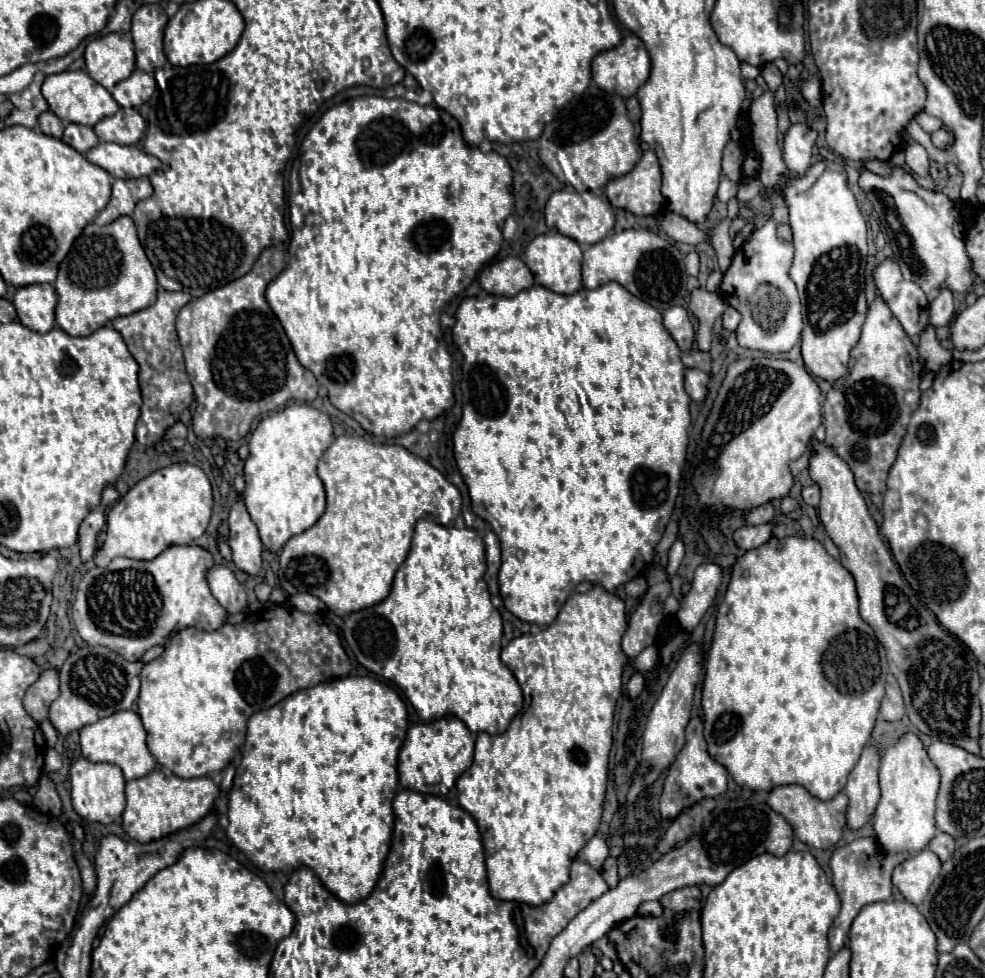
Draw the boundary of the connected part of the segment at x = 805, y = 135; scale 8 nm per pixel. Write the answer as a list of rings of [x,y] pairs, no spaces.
[[[807,122],[793,124],[789,128],[783,144],[783,160],[791,176],[803,174],[809,168],[815,140],[817,140],[817,132]]]

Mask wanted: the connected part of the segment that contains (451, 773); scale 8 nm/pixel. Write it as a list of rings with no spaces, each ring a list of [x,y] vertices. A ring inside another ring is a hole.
[[[447,716],[429,724],[411,726],[399,752],[399,784],[419,794],[445,796],[455,786],[457,778],[473,762],[473,746],[475,740],[469,728],[465,728],[465,722],[457,720],[457,716]]]

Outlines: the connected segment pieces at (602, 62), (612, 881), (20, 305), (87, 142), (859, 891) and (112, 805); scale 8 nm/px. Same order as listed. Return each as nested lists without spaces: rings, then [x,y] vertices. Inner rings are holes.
[[[635,34],[625,36],[619,46],[599,52],[591,64],[597,86],[621,98],[633,96],[647,82],[649,70],[649,54]]]
[[[607,858],[605,860],[605,864],[603,864],[603,868],[601,868],[601,874],[603,874],[603,878],[607,880],[607,884],[611,886],[611,888],[615,888],[617,886],[617,882],[619,882],[619,874],[617,874],[617,858]]]
[[[29,284],[13,294],[13,306],[21,324],[35,332],[49,332],[55,326],[55,304],[53,284]]]
[[[67,124],[61,140],[65,144],[73,146],[81,154],[85,154],[89,148],[93,148],[99,142],[99,138],[93,132],[93,128],[91,126],[83,126],[83,124]]]
[[[857,838],[851,844],[845,844],[841,848],[837,848],[829,860],[829,868],[833,872],[833,886],[841,898],[841,912],[833,922],[833,928],[829,932],[829,946],[831,952],[837,952],[845,946],[849,928],[855,920],[855,916],[859,914],[859,910],[867,904],[873,902],[881,902],[881,900],[889,900],[893,894],[893,884],[891,884],[891,872],[897,864],[901,864],[901,860],[907,860],[911,854],[909,852],[899,852],[899,854],[891,854],[885,852],[875,838]]]
[[[79,758],[77,762],[71,764],[69,774],[71,774],[73,808],[81,818],[109,824],[123,814],[123,810],[125,810],[125,794],[123,794],[125,778],[123,778],[121,768],[117,768],[115,764],[107,764],[107,762],[91,762],[87,758]]]

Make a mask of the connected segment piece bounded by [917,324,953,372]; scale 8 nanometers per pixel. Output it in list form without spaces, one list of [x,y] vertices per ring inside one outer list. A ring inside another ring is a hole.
[[[931,324],[921,332],[917,350],[919,350],[919,358],[925,364],[925,368],[929,368],[933,372],[937,372],[941,366],[945,366],[953,360],[951,352],[939,344],[939,340],[935,336],[935,328]]]

